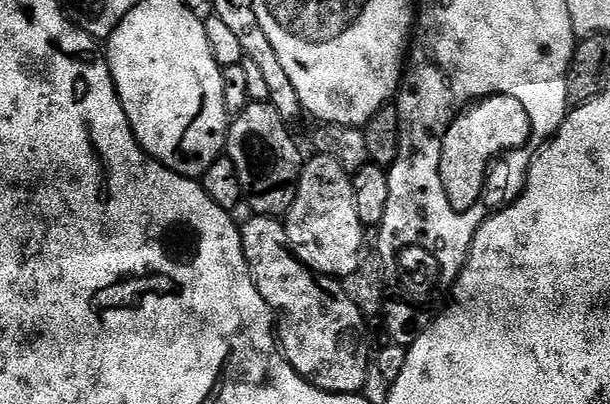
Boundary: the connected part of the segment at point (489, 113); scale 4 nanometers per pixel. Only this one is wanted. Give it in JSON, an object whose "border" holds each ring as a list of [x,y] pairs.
{"border":[[[507,94],[484,97],[459,113],[443,139],[441,156],[441,182],[450,205],[461,214],[470,213],[474,209],[472,207],[482,201],[485,178],[491,163],[506,152],[524,149],[529,144],[528,140],[530,142],[532,139],[533,133],[534,124],[525,108],[521,106],[521,102]]]}

